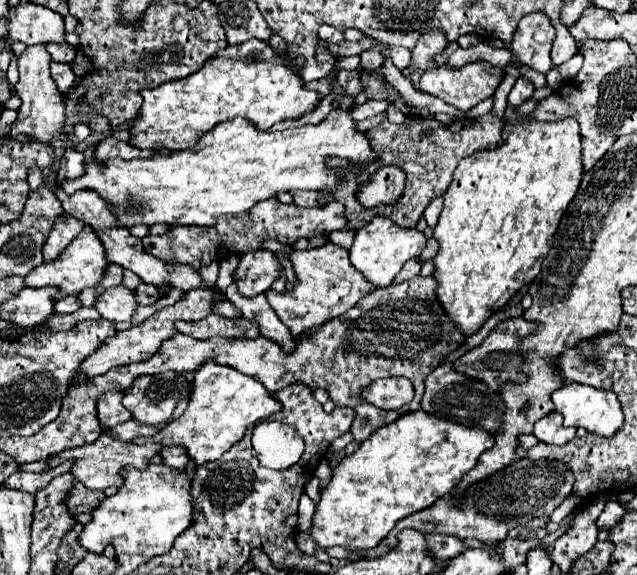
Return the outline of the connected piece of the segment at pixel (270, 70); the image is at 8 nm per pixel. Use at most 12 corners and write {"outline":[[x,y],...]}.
{"outline":[[229,46],[142,90],[138,149],[180,151],[238,115],[268,131],[314,109],[298,57]]}

